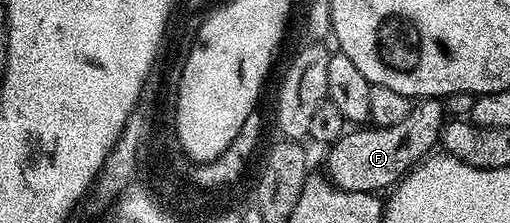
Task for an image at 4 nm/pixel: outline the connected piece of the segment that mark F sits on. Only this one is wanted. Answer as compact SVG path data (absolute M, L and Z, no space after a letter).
M439 98L421 99L406 113L398 125L389 127L377 127L375 125L365 126L363 129L349 130L338 142L331 144L328 151L328 171L327 178L331 179L338 189L347 191L367 191L369 193L383 192L383 187L387 189L395 188L396 184L425 157L433 154L434 148L440 143L440 132L443 131L446 122L446 112L443 102Z

